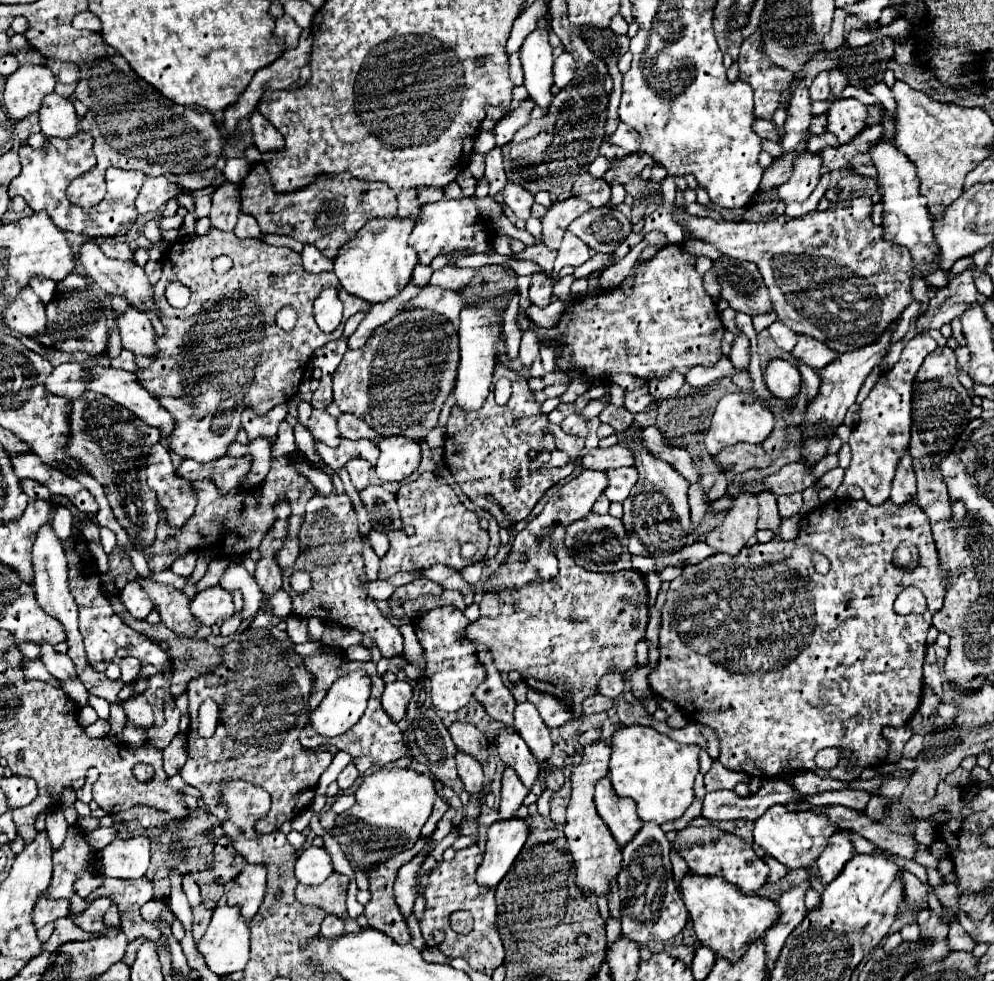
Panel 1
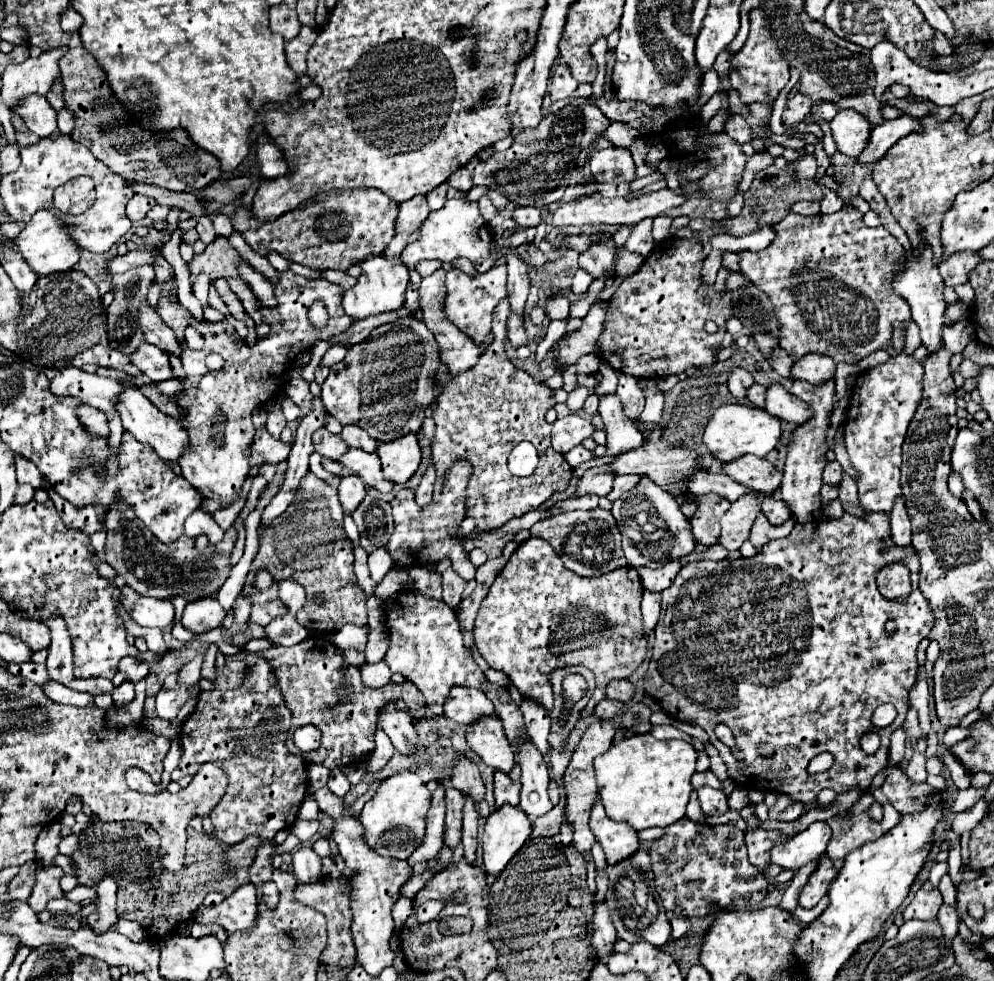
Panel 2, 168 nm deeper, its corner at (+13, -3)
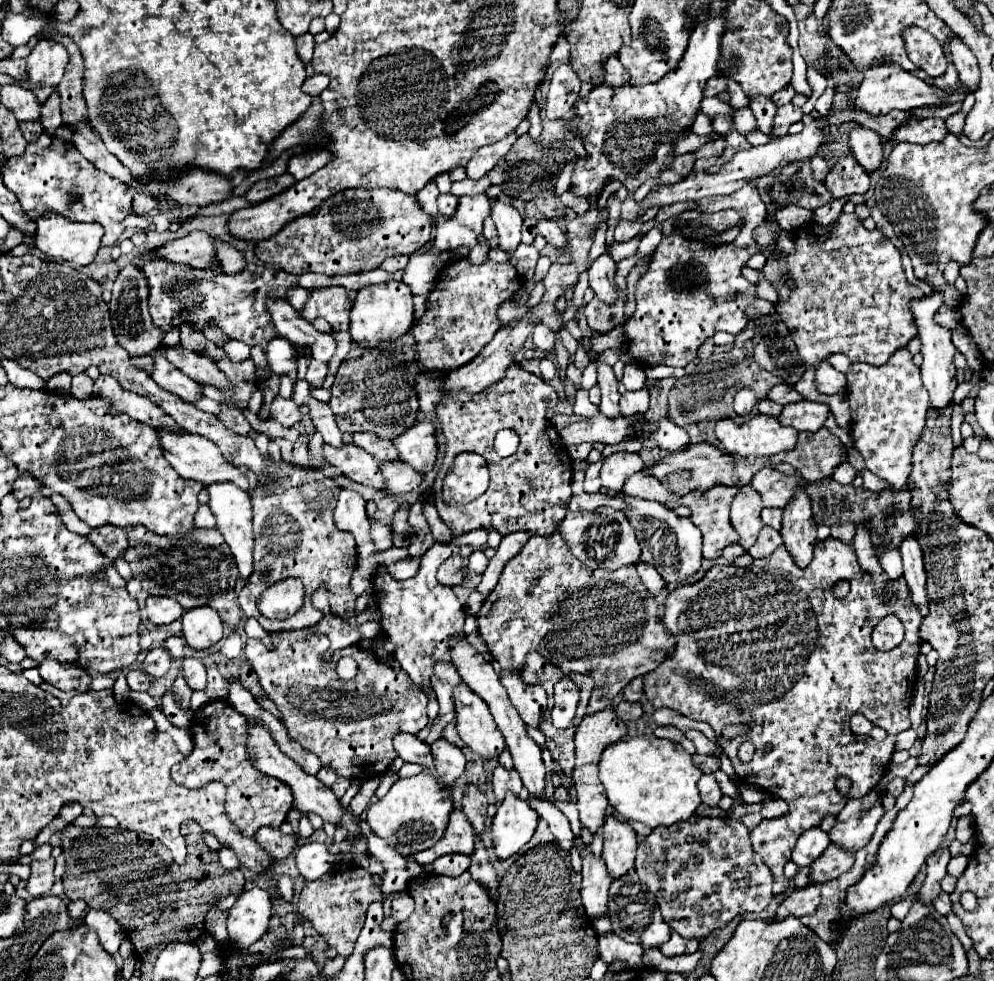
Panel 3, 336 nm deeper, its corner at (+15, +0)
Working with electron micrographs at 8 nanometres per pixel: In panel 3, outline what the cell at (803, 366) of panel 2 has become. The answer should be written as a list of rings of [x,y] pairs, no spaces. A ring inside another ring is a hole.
[[[827,359],[817,363],[815,385],[817,385],[819,393],[827,393],[827,395],[835,395],[835,393],[845,393],[847,391],[845,375],[839,373],[837,369],[833,369]]]

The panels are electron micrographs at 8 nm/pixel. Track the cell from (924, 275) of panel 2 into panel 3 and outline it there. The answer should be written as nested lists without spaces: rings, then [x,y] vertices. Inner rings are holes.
[[[933,291],[931,295],[923,295],[919,299],[911,299],[909,307],[911,313],[915,317],[915,325],[919,329],[919,341],[921,341],[921,355],[923,355],[923,363],[921,363],[921,379],[925,389],[929,391],[931,397],[931,407],[947,407],[953,399],[953,389],[957,385],[955,381],[955,365],[953,365],[953,355],[955,355],[955,345],[951,343],[951,329],[941,327],[935,321],[935,313],[937,309],[943,305],[943,293],[941,291]]]

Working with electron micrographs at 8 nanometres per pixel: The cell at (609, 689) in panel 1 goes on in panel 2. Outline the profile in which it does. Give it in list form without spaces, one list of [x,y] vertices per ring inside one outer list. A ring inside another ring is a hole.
[[[613,680],[607,686],[607,696],[619,702],[629,702],[635,694],[635,686],[629,680]]]

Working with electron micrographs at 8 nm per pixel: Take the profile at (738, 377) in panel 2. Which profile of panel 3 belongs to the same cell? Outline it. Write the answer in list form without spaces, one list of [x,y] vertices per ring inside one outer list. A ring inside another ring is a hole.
[[[741,387],[735,393],[735,401],[733,401],[733,409],[739,415],[747,415],[753,411],[753,407],[757,405],[757,397],[755,391],[751,387]]]

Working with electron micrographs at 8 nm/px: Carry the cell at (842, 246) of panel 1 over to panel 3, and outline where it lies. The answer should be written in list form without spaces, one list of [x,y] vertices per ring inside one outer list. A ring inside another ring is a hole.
[[[843,211],[829,225],[827,235],[817,235],[813,231],[801,233],[795,239],[793,253],[781,255],[781,259],[777,253],[767,257],[763,273],[777,289],[779,301],[775,309],[787,325],[805,367],[813,367],[833,353],[847,355],[851,363],[883,365],[897,349],[905,347],[917,335],[913,313],[909,311],[909,299],[921,295],[923,291],[907,281],[901,265],[901,251],[891,243],[891,239],[887,239],[879,229],[865,229],[855,213]],[[781,265],[787,265],[789,275],[783,275]]]

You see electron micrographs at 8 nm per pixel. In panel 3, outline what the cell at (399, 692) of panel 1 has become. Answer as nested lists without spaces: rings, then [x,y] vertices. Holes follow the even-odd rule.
[[[397,733],[393,737],[393,747],[397,751],[397,755],[405,761],[405,763],[419,763],[427,769],[435,769],[435,761],[433,761],[433,753],[431,747],[425,745],[423,741],[419,741],[417,735],[411,733]]]

